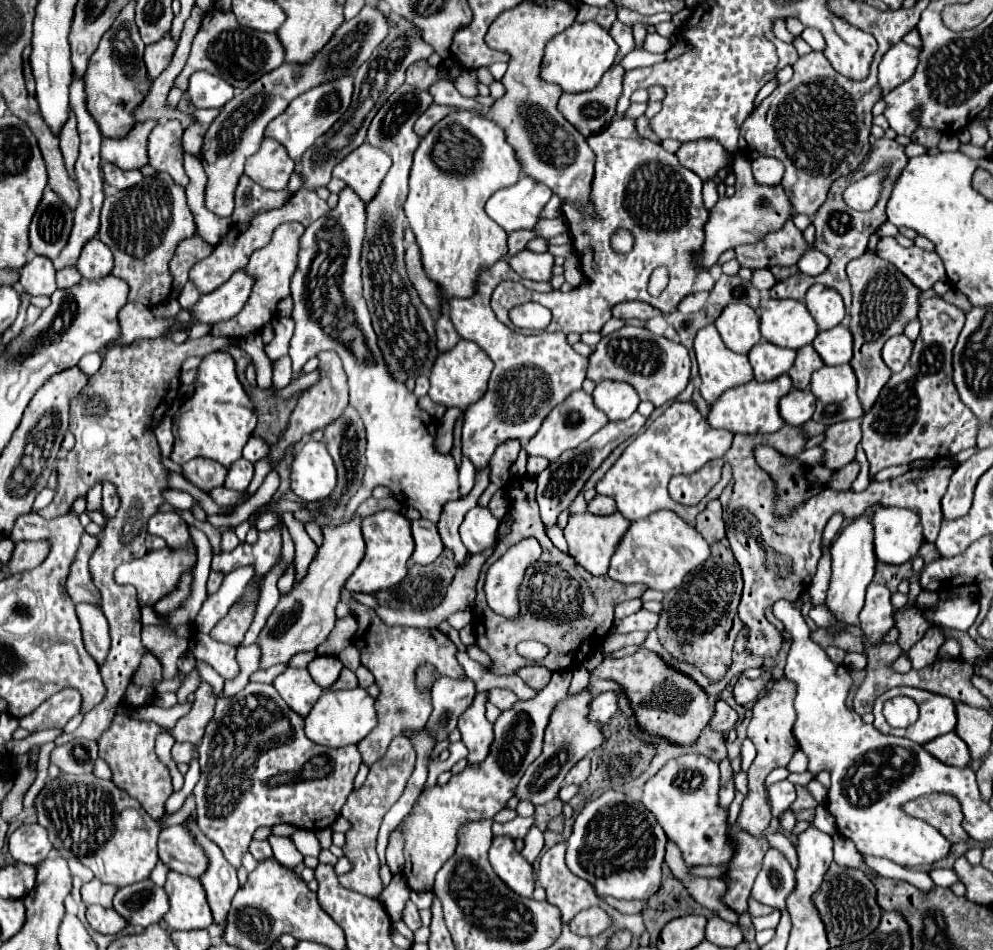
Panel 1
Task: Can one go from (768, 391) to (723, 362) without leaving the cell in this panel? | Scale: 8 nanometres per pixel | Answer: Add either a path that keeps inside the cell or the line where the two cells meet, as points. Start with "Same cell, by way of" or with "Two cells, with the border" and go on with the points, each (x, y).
Two cells, with the border (710, 405), (713, 405), (725, 390), (746, 384), (754, 379)

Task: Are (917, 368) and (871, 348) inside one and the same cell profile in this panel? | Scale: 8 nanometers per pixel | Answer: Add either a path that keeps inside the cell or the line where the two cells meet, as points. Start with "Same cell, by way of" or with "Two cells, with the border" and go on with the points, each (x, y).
Two cells, with the border (865, 412), (873, 407), (883, 386), (891, 378), (892, 373)

